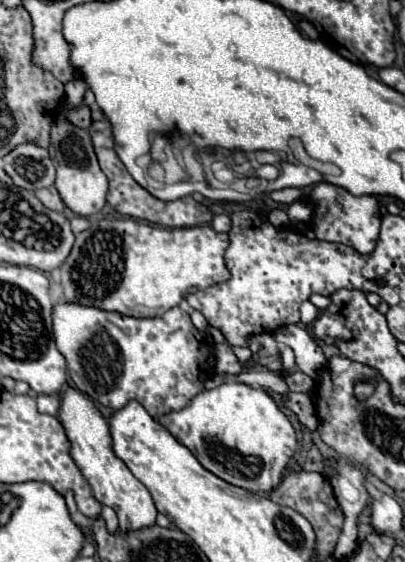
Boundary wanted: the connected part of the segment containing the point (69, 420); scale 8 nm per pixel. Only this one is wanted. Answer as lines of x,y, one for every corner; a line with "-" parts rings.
68,388
62,398
58,418
72,444
70,454
72,454
74,462
78,464
82,476
88,480
94,498
102,506
110,506
116,512
116,516
120,520
120,530
128,532
128,530
144,530
144,528
154,526
156,516
158,516
154,500
152,500
148,488
132,476
132,472
120,458
114,456
114,452
110,448
112,440
110,440
108,424
102,418
102,414
96,410
96,406
82,392

